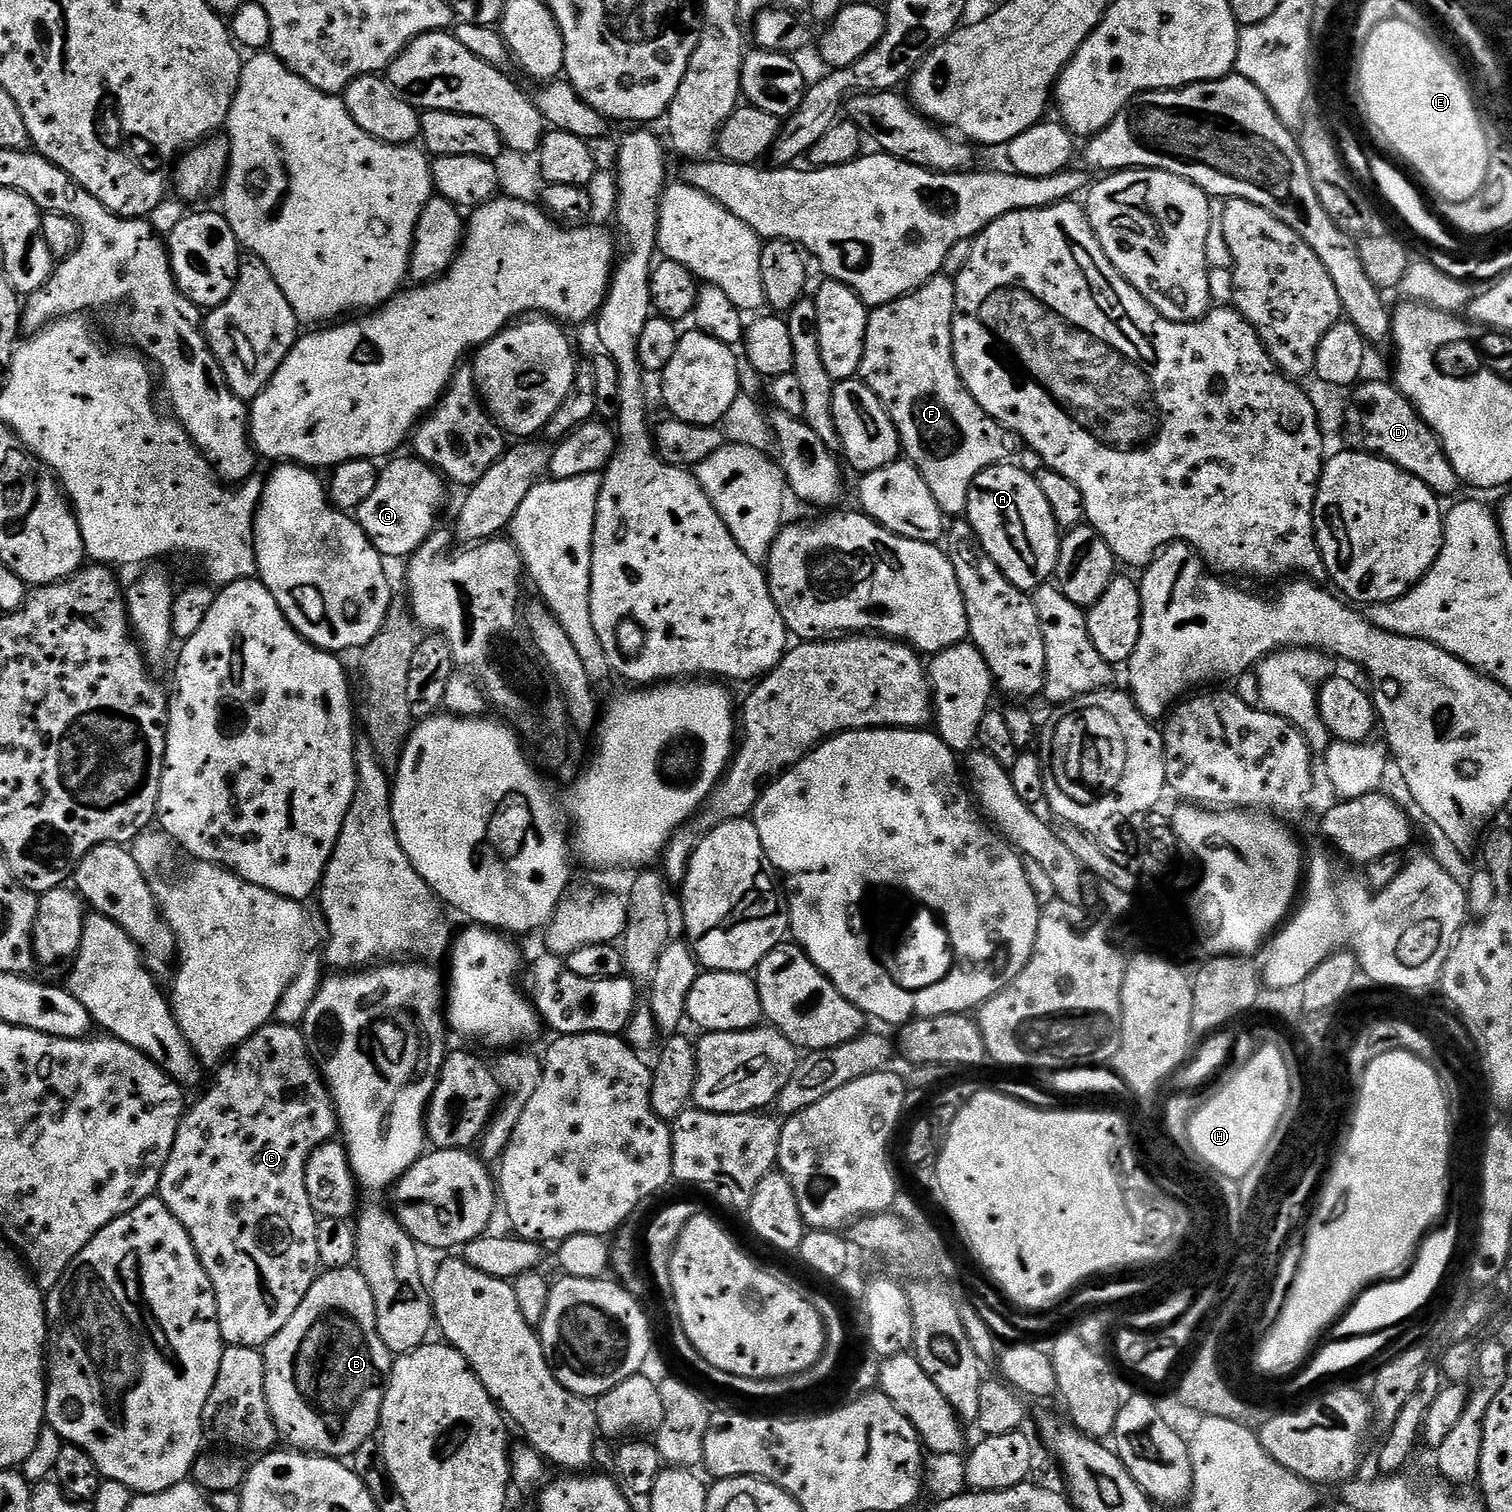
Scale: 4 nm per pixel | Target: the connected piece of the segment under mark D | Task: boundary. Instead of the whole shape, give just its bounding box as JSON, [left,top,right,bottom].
[1345,380,1462,498]

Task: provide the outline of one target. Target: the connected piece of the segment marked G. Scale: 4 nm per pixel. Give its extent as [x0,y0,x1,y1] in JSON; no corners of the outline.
[354,456,449,558]

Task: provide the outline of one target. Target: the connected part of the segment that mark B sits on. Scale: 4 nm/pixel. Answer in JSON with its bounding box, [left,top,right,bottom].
[263,1266,394,1458]

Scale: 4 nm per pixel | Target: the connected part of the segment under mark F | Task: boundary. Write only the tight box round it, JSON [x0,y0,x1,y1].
[858,274,1022,518]

